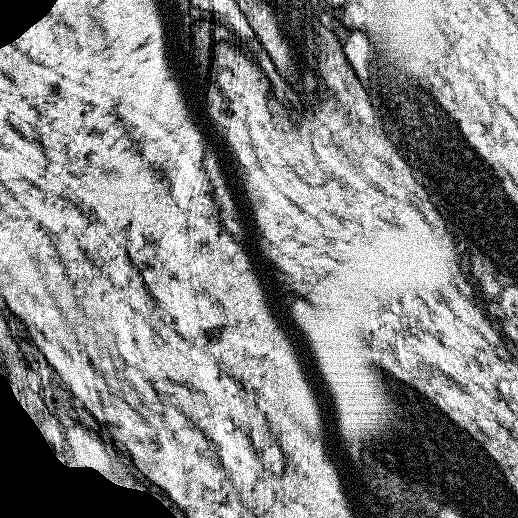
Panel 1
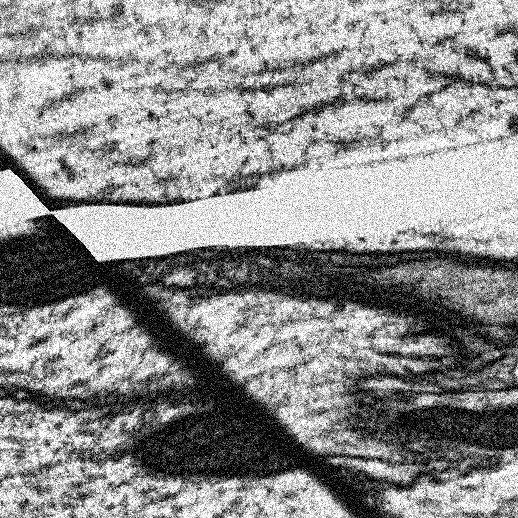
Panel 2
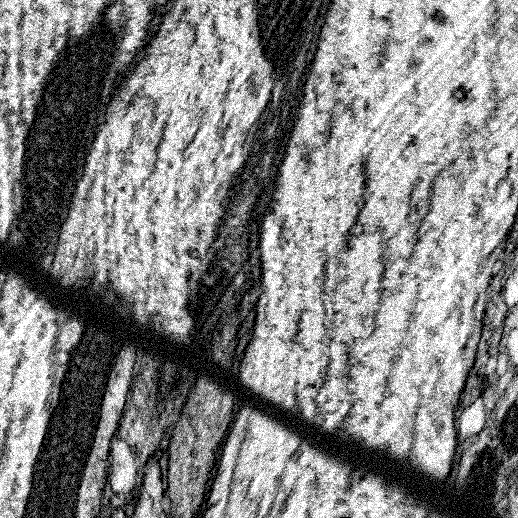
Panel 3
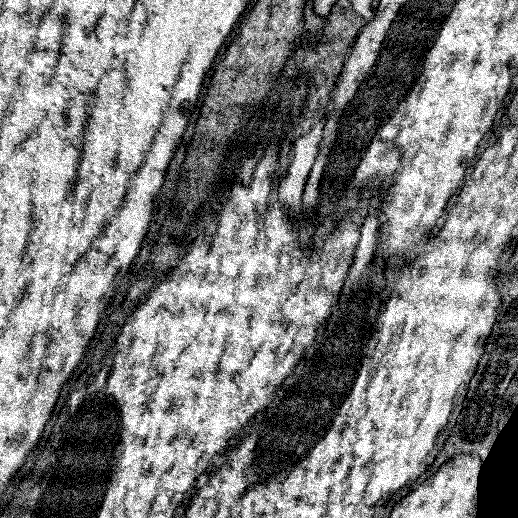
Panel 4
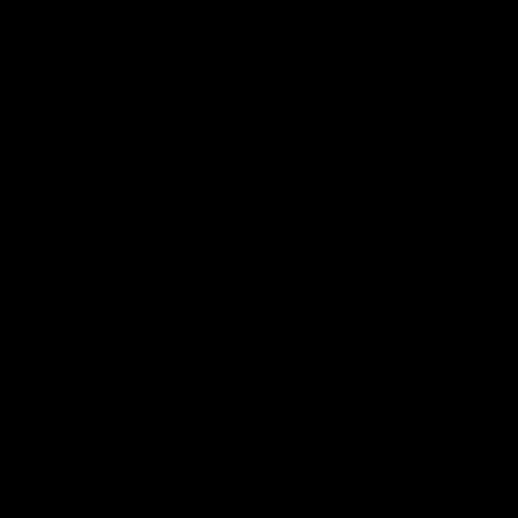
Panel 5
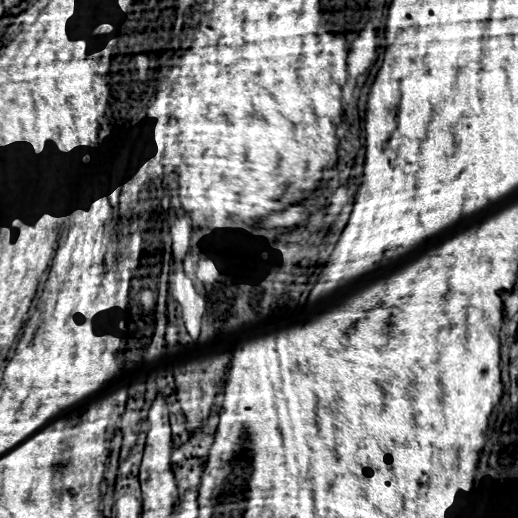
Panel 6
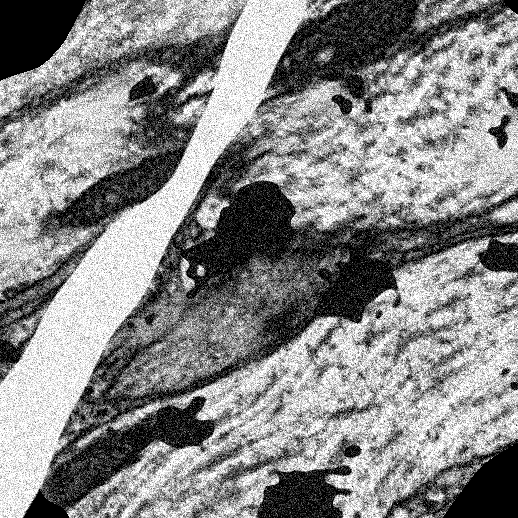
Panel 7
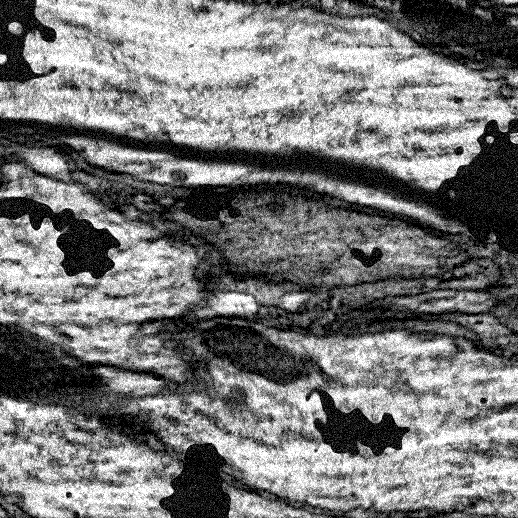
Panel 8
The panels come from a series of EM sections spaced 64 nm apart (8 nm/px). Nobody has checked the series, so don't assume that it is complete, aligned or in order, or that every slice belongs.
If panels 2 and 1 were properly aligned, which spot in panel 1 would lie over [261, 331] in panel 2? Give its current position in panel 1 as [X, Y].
[314, 236]

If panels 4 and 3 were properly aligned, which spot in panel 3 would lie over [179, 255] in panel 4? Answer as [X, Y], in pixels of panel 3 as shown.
[214, 232]

